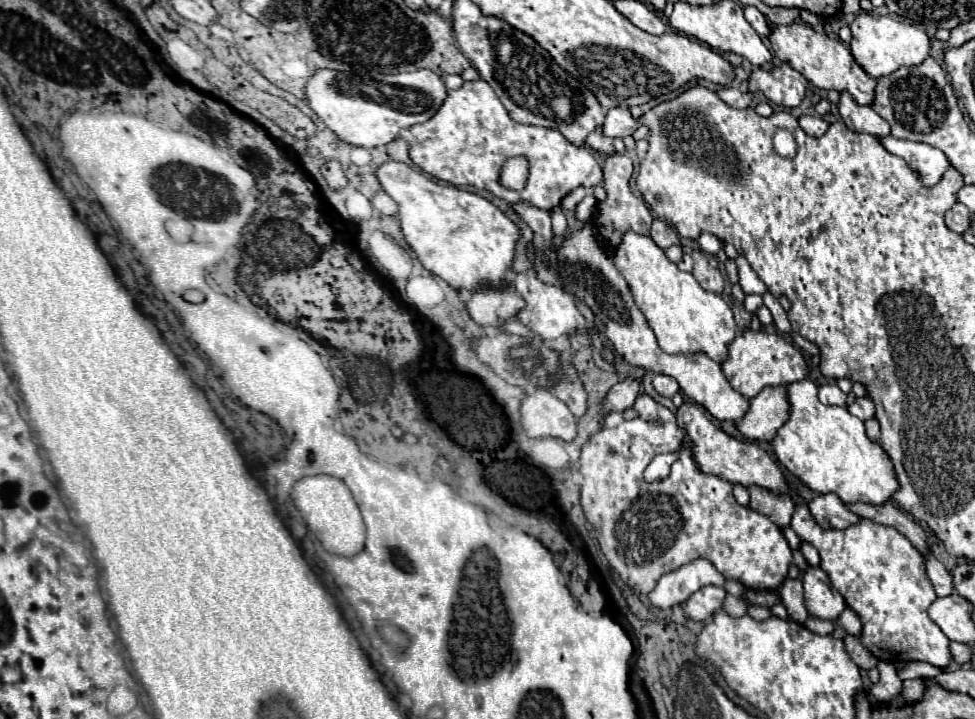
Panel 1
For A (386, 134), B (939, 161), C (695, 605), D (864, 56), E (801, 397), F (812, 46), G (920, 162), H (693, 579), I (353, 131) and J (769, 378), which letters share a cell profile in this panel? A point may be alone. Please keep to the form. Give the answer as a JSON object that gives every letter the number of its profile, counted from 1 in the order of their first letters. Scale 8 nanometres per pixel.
{"A":1,"B":2,"C":3,"D":4,"E":5,"F":6,"G":2,"H":7,"I":1,"J":8}

